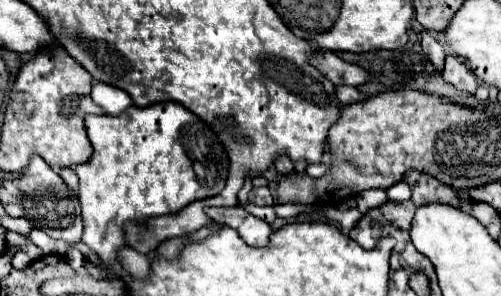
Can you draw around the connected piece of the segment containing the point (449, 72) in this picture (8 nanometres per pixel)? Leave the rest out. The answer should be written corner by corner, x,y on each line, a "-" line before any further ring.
454,55
446,57
442,77
444,77
446,83
450,83
452,87
456,87
460,93
466,93
466,95
474,95
476,85
478,85
476,75

